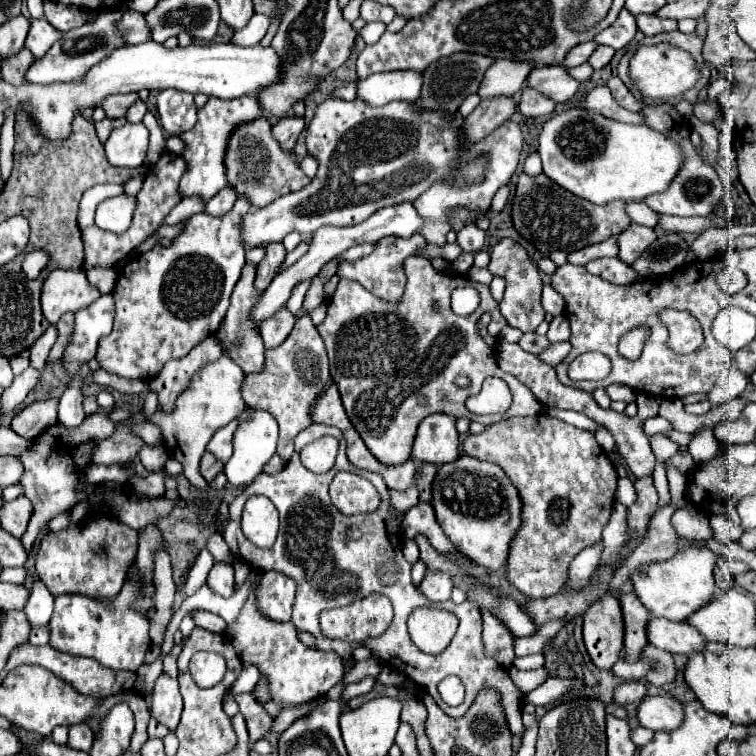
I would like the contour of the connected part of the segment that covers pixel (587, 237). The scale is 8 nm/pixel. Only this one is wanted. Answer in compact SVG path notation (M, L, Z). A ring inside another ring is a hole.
M521 174L513 198L513 224L519 234L527 238L541 254L549 254L551 250L581 250L589 244L619 236L631 224L631 218L625 212L623 200L609 202L605 206L595 206L583 198L569 194L567 190L551 182L545 174L539 174L535 178Z

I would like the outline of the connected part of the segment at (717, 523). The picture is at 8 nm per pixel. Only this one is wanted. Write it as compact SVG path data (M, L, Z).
M713 516L711 518L711 528L715 532L715 540L721 544L729 544L729 542L737 542L743 534L741 526L735 526L727 516Z

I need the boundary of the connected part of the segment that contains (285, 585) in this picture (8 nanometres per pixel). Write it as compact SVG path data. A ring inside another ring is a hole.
M265 572L257 586L259 610L277 622L291 620L291 606L295 598L295 582L279 572Z

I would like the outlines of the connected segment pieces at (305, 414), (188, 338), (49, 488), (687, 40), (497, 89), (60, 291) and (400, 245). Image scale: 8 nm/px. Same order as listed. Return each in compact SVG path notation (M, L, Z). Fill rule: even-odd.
M309 316L295 322L291 334L277 348L265 350L265 366L259 374L247 374L243 382L243 400L249 406L271 410L279 422L277 454L287 462L293 454L293 438L311 424L311 406L331 384L327 354L321 336Z
M237 198L235 206L223 218L211 218L211 214L201 212L187 220L187 226L179 238L169 246L153 246L145 254L135 254L127 264L121 266L117 286L115 286L115 324L109 336L99 340L97 362L103 370L123 376L123 378L141 378L151 380L171 358L183 358L195 348L207 334L213 334L229 308L231 290L239 280L239 274L245 266L245 246L239 242L239 222L243 214L251 208L247 198Z
M99 408L93 416L89 416L79 428L75 430L65 430L63 426L55 424L51 428L47 428L47 432L43 432L39 438L33 440L31 450L23 452L19 456L19 460L25 466L25 474L21 476L21 484L25 488L25 496L31 500L33 504L33 516L29 520L29 528L27 532L21 536L21 544L25 550L31 550L39 530L57 514L73 508L77 502L87 500L93 486L89 486L85 490L85 494L77 494L75 486L79 482L81 472L85 470L85 466L89 464L89 456L93 452L93 448L97 446L97 442L109 438L115 430L113 422L107 418L111 410Z
M675 30L675 32L663 32L663 34L655 34L655 36L647 36L647 38L643 40L643 44L655 44L655 42L671 42L671 44L675 44L675 46L679 46L679 48L691 52L691 56L697 60L699 66L705 64L705 62L703 62L703 56L701 56L703 38L697 36L695 32L683 34L683 32Z
M497 60L483 76L483 82L479 86L477 94L481 98L491 96L513 96L517 90L523 88L523 82L527 80L531 72L531 62L507 62Z
M83 270L49 272L41 292L43 316L55 324L65 312L77 312L95 302L99 296L99 290L89 286Z
M415 234L413 238L407 238L407 240L405 238L395 238L395 236L383 238L383 240L377 242L375 250L369 256L361 258L361 260L355 260L355 262L341 262L339 268L337 268L337 276L359 282L363 288L367 288L369 292L373 292L375 296L379 296L387 302L397 302L403 294L403 288L405 288L403 260L413 256L423 246L425 246L425 238L421 234Z

